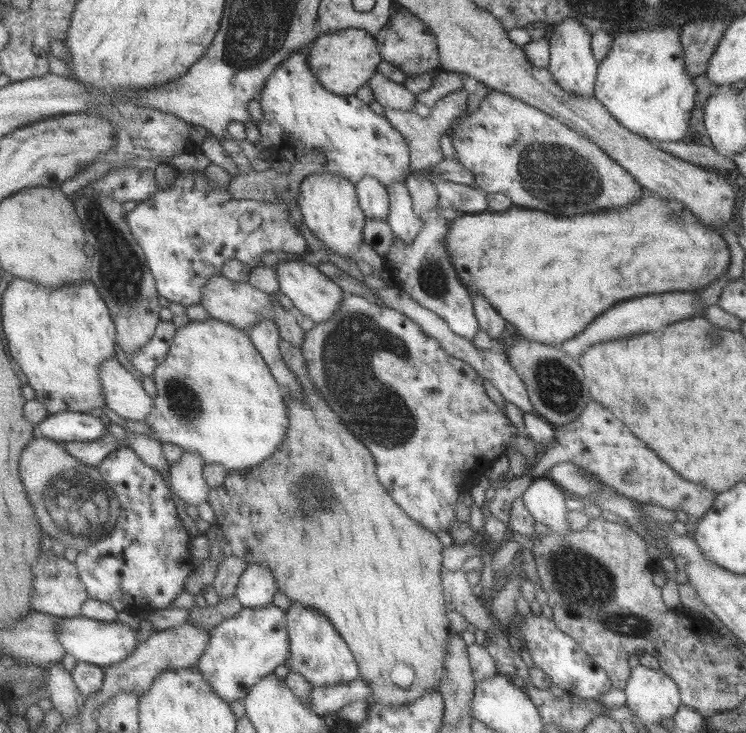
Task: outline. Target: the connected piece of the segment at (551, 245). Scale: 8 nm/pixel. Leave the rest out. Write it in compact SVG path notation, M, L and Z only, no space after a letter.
M647 193L635 204L592 212L586 220L550 216L515 205L504 212L463 213L450 222L444 241L460 281L471 292L480 330L499 340L508 321L527 340L557 346L580 335L594 318L622 300L636 294L644 296L644 292L700 291L720 278L730 265L730 248L718 231L698 221L682 202Z

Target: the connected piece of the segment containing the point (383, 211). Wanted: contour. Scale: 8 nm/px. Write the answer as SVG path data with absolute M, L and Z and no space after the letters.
M366 175L358 183L361 206L369 218L387 220L389 215L389 195L387 188L372 175Z

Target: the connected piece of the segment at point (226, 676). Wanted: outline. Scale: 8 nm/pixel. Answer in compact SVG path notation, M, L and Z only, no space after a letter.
M274 604L265 608L245 608L239 616L222 621L212 630L210 646L197 667L228 703L246 700L256 684L291 658L288 624L289 612Z

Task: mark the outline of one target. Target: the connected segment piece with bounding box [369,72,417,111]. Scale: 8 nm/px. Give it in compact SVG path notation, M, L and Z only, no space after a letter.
M380 72L377 73L377 76L374 76L373 80L370 80L369 85L377 102L383 107L412 111L417 102L417 96L407 90L404 85L391 82Z

